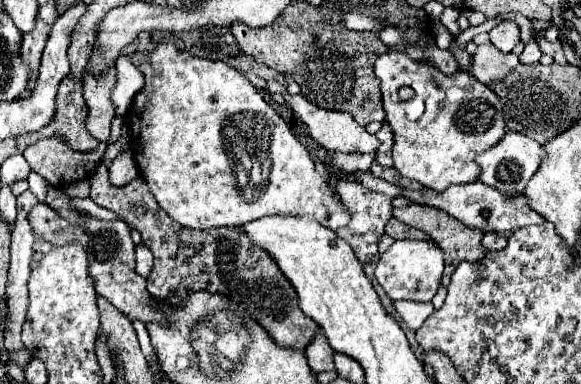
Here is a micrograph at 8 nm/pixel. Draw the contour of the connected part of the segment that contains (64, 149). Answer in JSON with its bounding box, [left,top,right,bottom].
[22,138,106,186]

